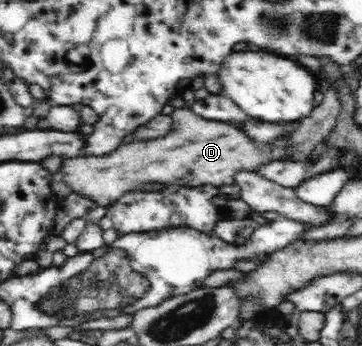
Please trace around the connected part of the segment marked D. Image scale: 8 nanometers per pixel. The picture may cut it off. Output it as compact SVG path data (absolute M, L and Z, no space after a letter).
M187 107L174 109L170 114L174 119L175 127L173 131L165 137L153 138L153 140L135 140L131 144L123 144L117 150L105 154L105 156L77 156L77 158L65 158L59 166L62 182L70 189L70 193L81 196L95 203L96 206L109 208L117 200L127 195L133 190L137 191L139 186L145 184L164 184L165 186L177 187L201 187L213 186L215 188L227 184L235 185L235 172L249 170L257 172L257 167L270 160L283 160L285 158L285 148L289 144L287 139L280 139L273 145L261 147L257 143L249 140L241 129L218 121L203 119L193 113Z

